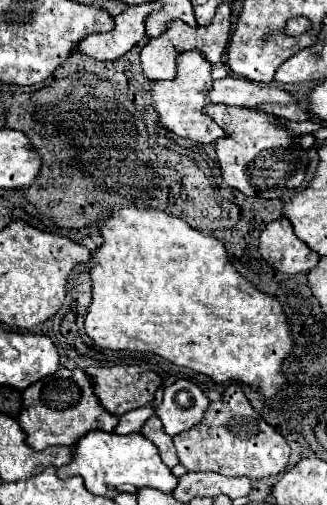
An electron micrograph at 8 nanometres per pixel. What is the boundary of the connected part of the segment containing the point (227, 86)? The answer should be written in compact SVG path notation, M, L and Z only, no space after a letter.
M226 76L222 80L214 80L214 86L208 90L208 98L212 104L226 104L226 106L242 106L254 108L262 102L296 102L294 96L276 88L276 86L258 86L246 78Z

